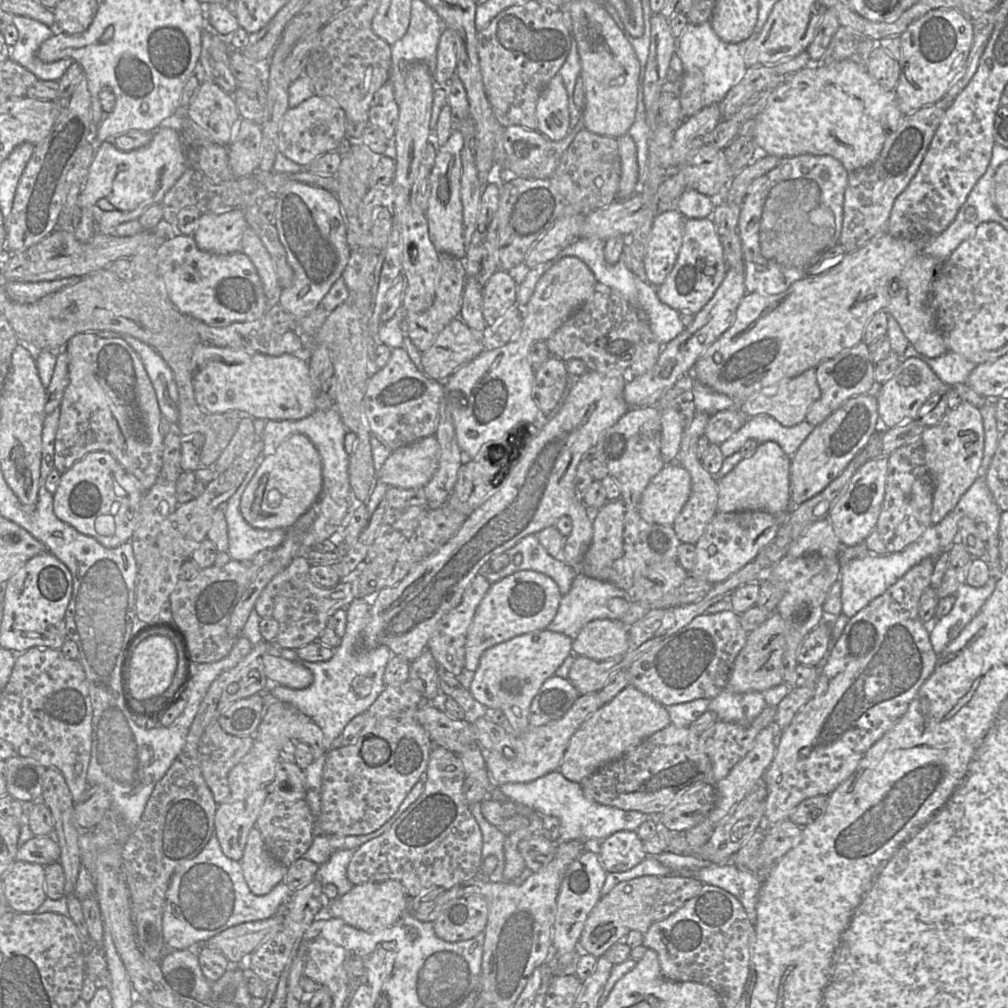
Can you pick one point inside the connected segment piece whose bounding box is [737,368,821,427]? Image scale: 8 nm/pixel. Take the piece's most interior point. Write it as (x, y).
(788, 402)

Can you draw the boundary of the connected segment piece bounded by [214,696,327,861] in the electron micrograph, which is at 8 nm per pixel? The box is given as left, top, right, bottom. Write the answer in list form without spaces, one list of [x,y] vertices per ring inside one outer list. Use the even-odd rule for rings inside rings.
[[[273,696],[264,699],[262,719],[252,738],[250,751],[229,774],[230,796],[224,803],[218,804],[214,820],[214,835],[218,838],[224,855],[235,861],[241,861],[249,832],[255,827],[268,787],[275,778],[282,742],[287,739],[302,741],[310,746],[314,758],[325,757],[327,752],[320,728],[295,707]]]

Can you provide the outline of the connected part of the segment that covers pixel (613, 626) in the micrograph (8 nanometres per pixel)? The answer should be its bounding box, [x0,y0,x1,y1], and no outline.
[572,619,629,661]

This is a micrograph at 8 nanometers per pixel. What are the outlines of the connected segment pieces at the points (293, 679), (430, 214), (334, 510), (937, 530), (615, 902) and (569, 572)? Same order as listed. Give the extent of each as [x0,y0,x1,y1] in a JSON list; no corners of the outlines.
[[263,653,314,690],[426,127,466,257],[261,408,354,548],[839,509,963,618],[579,875,660,958],[504,534,577,596]]

